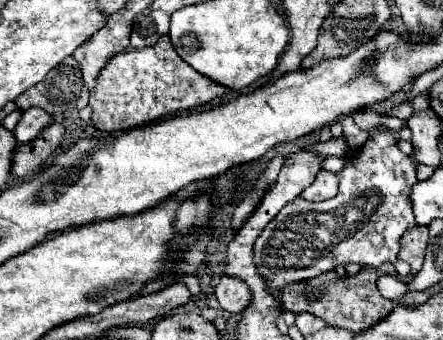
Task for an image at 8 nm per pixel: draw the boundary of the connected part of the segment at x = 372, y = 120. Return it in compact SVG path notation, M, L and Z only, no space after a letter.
M360 110L352 118L358 124L358 128L362 128L366 132L370 132L370 130L374 130L374 128L384 124L384 116L378 114L378 112L372 112L372 110Z

